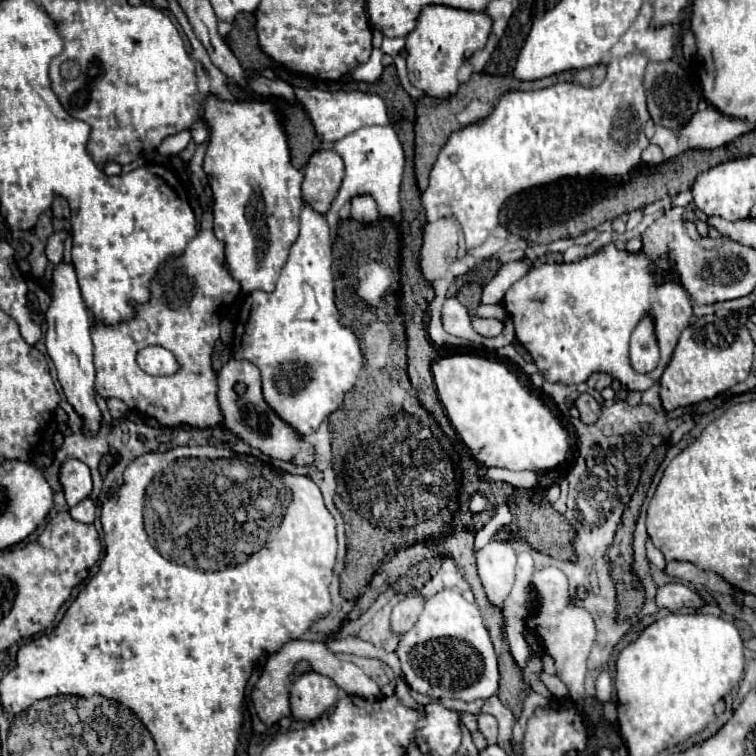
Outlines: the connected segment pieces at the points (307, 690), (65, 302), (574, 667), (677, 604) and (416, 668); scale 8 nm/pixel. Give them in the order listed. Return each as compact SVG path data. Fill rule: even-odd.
M317 672L303 674L289 688L291 716L303 722L317 720L325 710L331 708L331 704L335 704L337 690L337 684L327 676Z
M59 264L53 272L53 310L47 310L47 336L45 346L57 368L57 380L67 396L67 402L83 418L83 434L95 436L101 428L101 412L95 402L95 366L93 366L93 346L89 336L89 312L83 310L83 298L77 284L77 274L71 264Z
M543 568L533 574L531 584L537 590L539 596L539 612L535 612L529 620L527 626L531 626L543 640L545 650L555 658L557 666L557 676L567 684L573 702L581 702L583 698L583 680L587 674L585 660L589 656L591 644L595 640L595 624L593 618L589 616L587 610L571 606L569 600L569 586L567 586L567 576L559 568Z
M671 582L671 584L657 588L655 602L659 608L667 608L671 612L677 612L681 608L701 608L703 606L703 600L693 590L689 590L685 584L679 584L679 582Z
M445 590L429 598L417 624L401 634L395 654L401 660L403 680L409 688L433 700L459 698L465 702L487 700L497 694L499 670L487 628L481 622L477 604L469 604L461 594Z

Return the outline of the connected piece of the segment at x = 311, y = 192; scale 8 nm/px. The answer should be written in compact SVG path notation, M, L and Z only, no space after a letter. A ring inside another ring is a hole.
M333 150L315 152L305 168L305 180L301 186L303 202L315 212L325 214L341 186L343 160Z

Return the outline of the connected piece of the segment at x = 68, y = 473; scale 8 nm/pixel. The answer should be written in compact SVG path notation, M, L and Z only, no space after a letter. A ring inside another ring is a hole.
M65 460L59 468L59 482L65 492L69 506L79 504L91 494L91 474L89 468L79 460Z

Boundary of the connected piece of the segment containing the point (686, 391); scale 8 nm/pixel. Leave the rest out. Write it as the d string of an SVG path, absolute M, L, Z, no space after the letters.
M715 314L695 318L681 334L675 354L659 380L661 406L665 408L665 412L671 412L689 404L715 398L717 394L743 382L751 372L753 350L755 344L749 330L735 318L719 318Z

